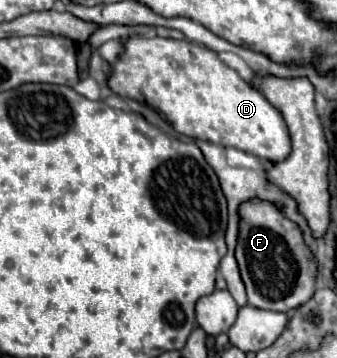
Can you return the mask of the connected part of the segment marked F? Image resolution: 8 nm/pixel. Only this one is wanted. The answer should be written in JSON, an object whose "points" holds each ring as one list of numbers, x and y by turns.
{"points":[[259,198,241,202,237,214,239,236,235,246,235,258,247,290,249,304,275,312,287,312,305,304,317,290,315,278,319,272,319,264,315,262,313,252,303,240,301,228,285,218,277,204]]}

